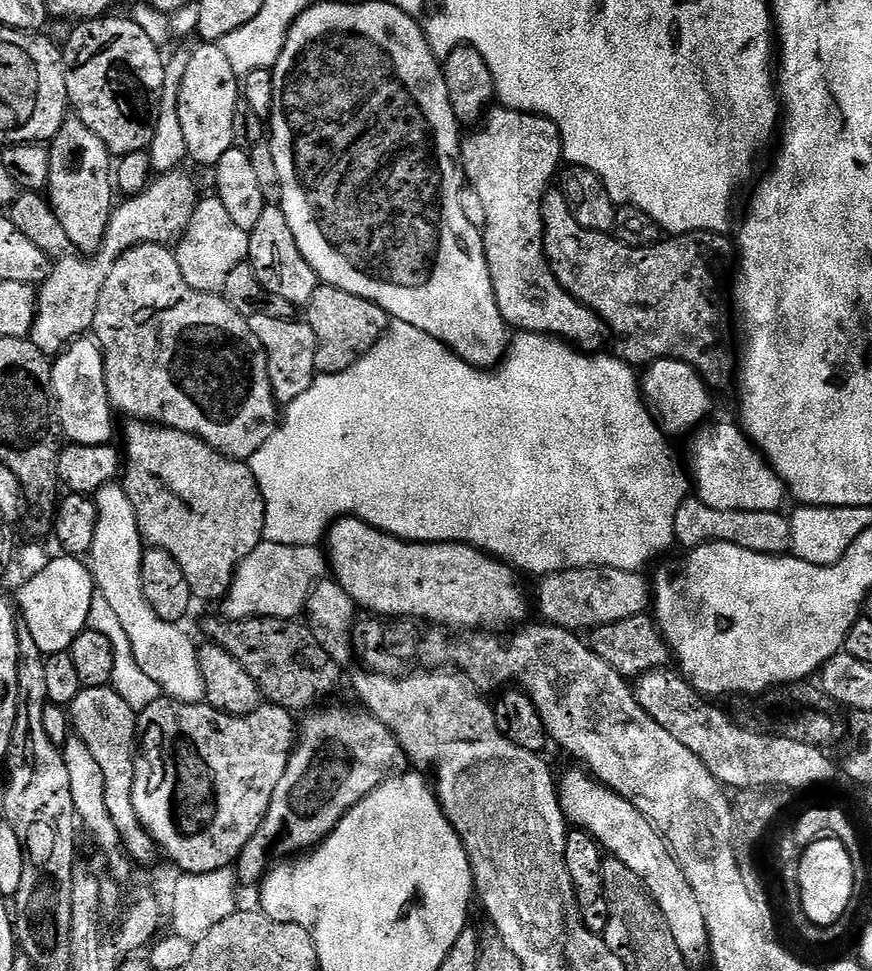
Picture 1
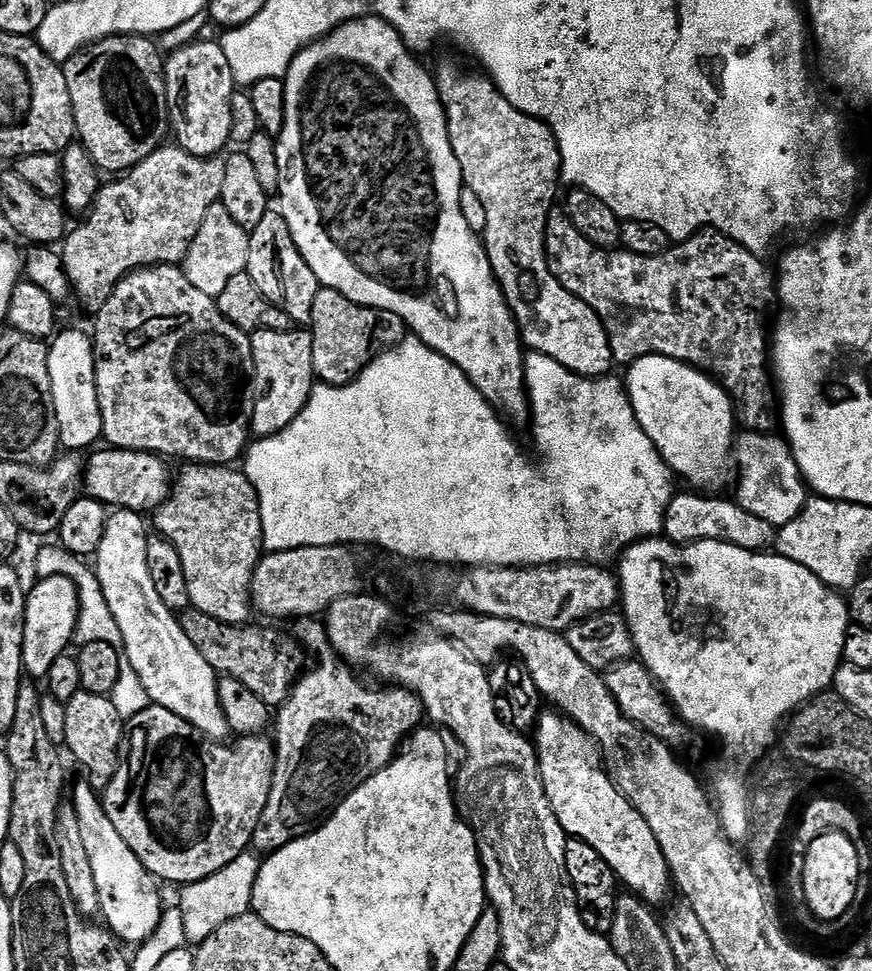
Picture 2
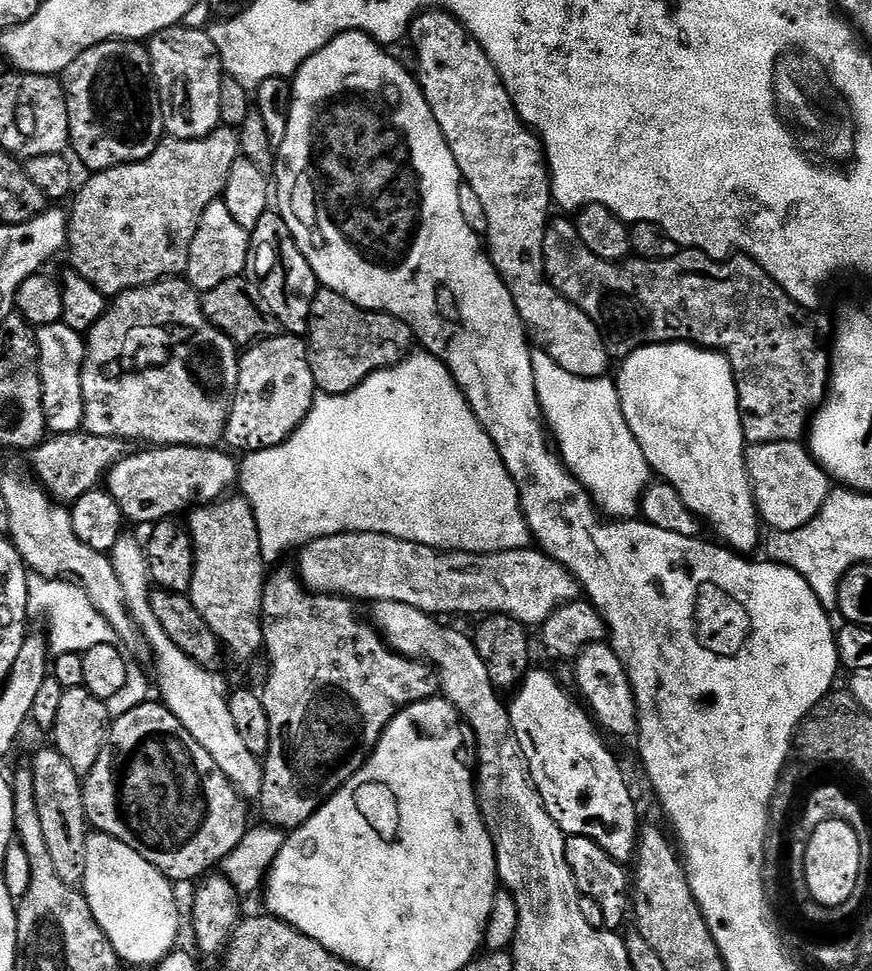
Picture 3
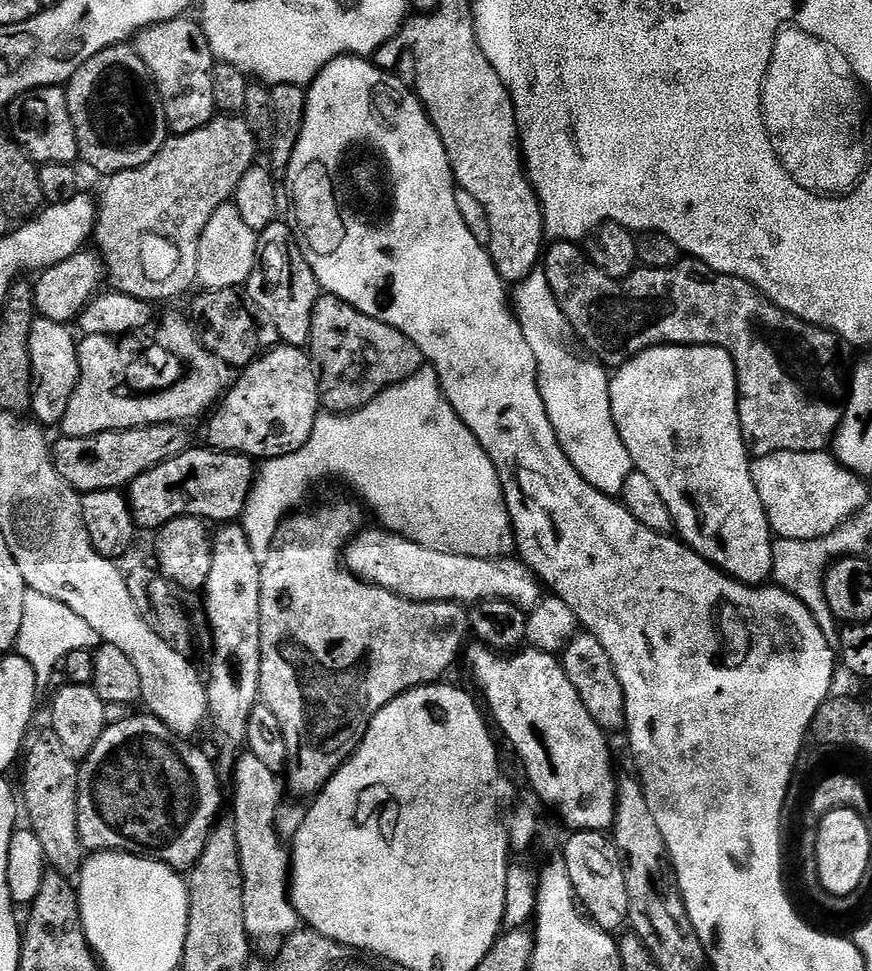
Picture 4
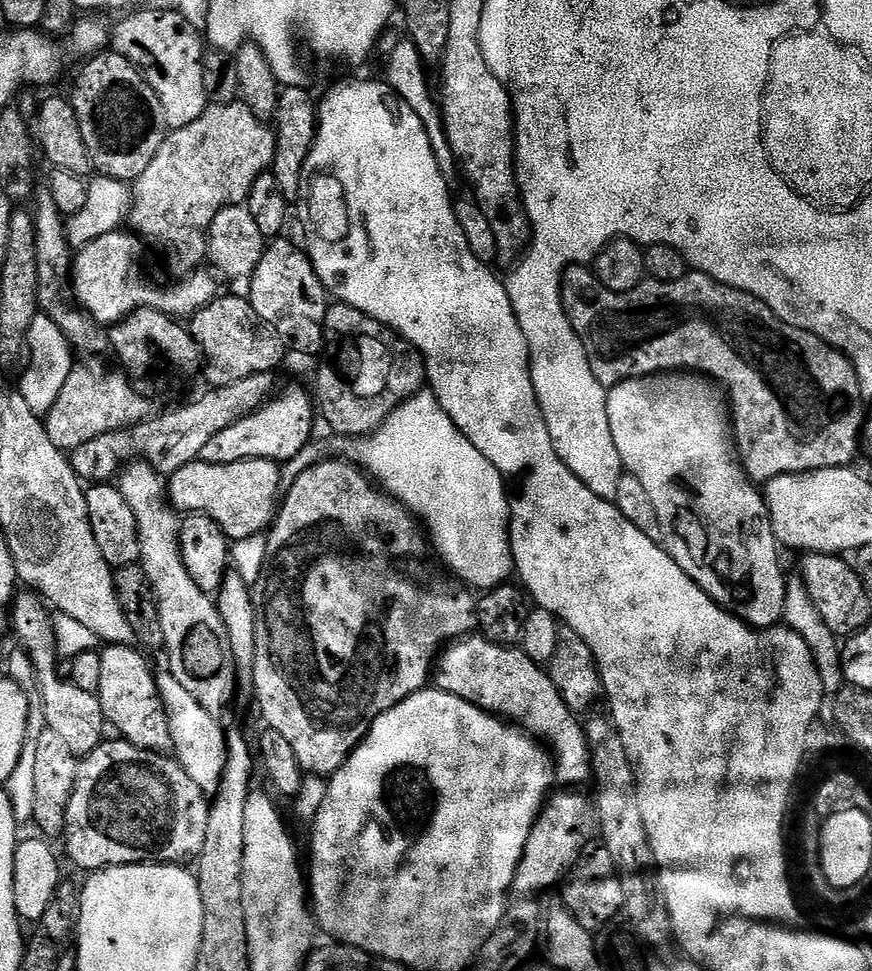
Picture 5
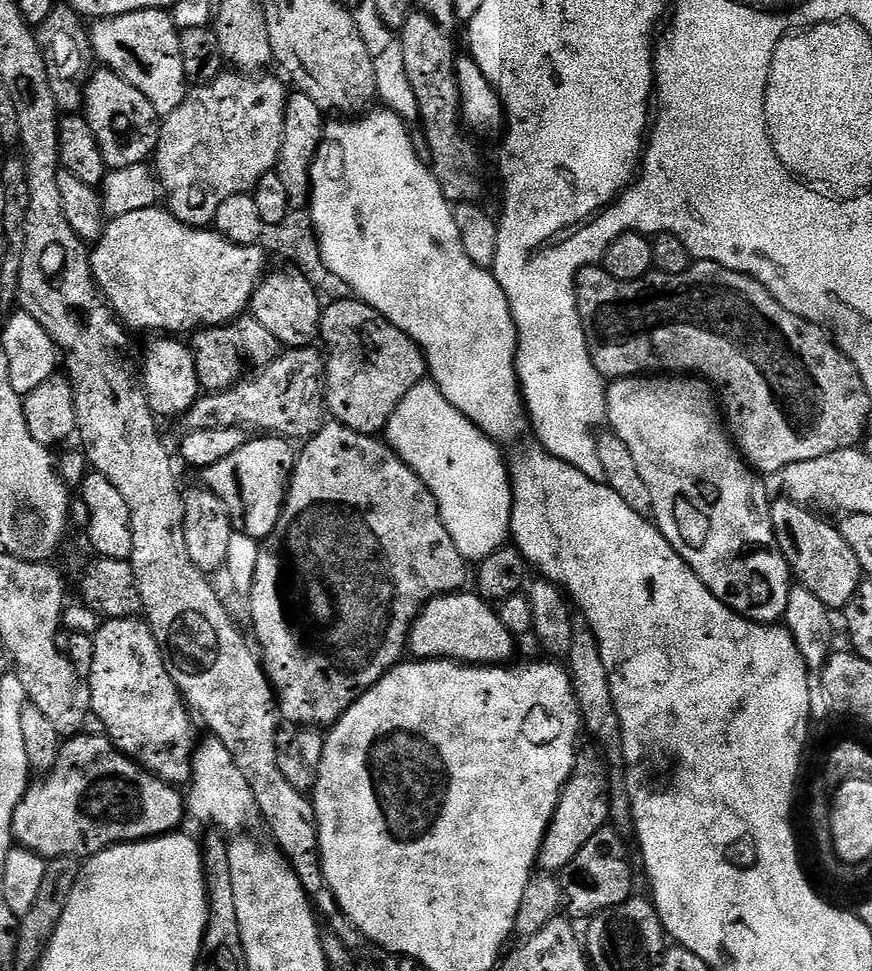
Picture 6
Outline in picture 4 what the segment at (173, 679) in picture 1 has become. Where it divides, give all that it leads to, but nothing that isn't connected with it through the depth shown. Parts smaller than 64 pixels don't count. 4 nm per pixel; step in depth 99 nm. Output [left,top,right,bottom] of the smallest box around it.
[230,751,302,941]

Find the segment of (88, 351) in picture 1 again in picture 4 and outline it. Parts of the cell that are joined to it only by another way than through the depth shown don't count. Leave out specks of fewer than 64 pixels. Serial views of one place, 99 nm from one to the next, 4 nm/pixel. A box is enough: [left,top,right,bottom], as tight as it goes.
[30,318,80,426]

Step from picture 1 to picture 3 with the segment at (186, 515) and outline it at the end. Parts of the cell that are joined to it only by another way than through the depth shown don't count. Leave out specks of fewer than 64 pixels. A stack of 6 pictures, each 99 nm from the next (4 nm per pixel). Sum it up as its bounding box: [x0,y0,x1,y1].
[186,498,266,660]

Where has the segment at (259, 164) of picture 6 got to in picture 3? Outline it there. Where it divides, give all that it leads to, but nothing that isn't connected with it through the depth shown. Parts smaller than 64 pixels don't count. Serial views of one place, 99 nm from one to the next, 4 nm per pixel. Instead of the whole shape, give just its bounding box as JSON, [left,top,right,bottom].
[67,126,241,298]

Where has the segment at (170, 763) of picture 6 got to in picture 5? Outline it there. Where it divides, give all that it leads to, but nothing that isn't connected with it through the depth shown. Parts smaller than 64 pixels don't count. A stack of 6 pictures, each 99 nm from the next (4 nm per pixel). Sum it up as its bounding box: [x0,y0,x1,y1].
[96,643,172,750]

